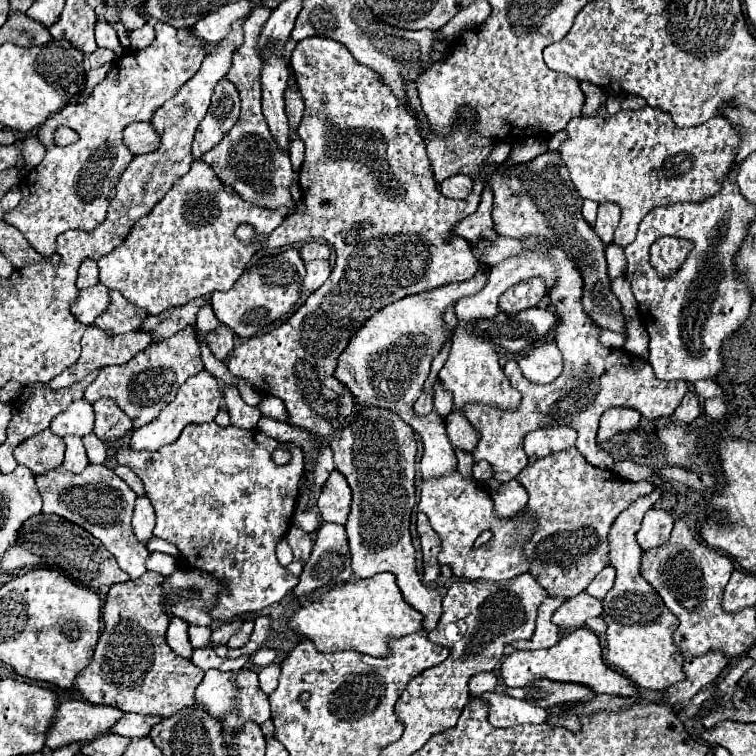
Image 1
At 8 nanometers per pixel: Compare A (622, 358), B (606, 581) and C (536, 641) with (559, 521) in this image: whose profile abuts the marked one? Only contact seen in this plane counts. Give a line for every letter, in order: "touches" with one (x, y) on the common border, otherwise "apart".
A: touches (592, 464)
B: touches (596, 575)
C: touches (557, 596)

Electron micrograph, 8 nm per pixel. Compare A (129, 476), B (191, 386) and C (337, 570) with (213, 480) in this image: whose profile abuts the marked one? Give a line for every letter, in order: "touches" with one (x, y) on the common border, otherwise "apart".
A: touches (137, 475)
B: touches (174, 441)
C: touches (295, 586)

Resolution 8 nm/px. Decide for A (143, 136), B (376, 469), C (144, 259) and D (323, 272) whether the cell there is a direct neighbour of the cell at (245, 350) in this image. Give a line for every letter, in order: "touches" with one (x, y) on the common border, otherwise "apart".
A: apart
B: touches (344, 423)
C: touches (276, 227)
D: touches (324, 281)

